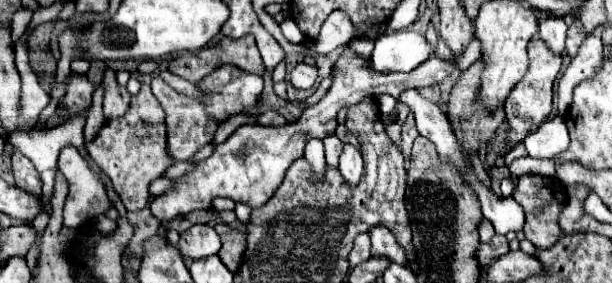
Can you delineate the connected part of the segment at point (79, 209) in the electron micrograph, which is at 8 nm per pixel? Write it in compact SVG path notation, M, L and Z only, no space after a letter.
M64 146L60 150L58 166L60 166L62 174L66 176L66 180L70 184L70 192L68 192L68 198L66 198L66 204L64 204L64 220L62 220L64 228L74 228L76 230L82 224L86 224L88 220L92 220L100 214L106 214L114 206L114 202L106 194L106 186L100 180L100 174L90 168L90 164L80 156L76 146Z

